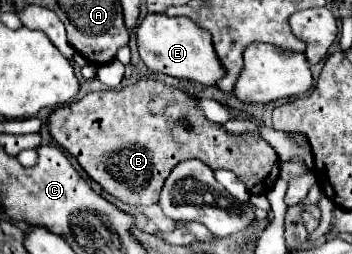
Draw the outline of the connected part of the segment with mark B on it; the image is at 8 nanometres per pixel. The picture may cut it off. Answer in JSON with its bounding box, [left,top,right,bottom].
[49,79,279,205]

